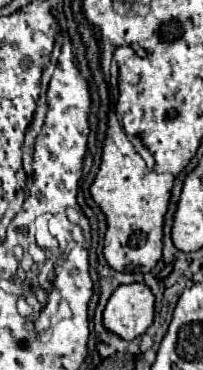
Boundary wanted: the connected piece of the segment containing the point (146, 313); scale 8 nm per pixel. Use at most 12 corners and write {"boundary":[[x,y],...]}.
{"boundary":[[144,283],[120,285],[106,309],[108,331],[130,341],[154,323]]}

